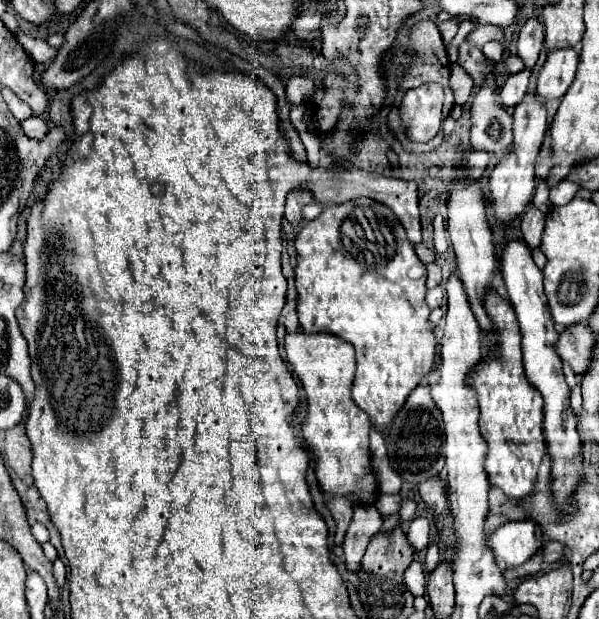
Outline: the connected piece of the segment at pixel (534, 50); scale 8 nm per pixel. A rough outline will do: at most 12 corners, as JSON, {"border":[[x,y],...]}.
{"border":[[529,19],[519,33],[517,53],[525,67],[539,59],[545,27]]}

